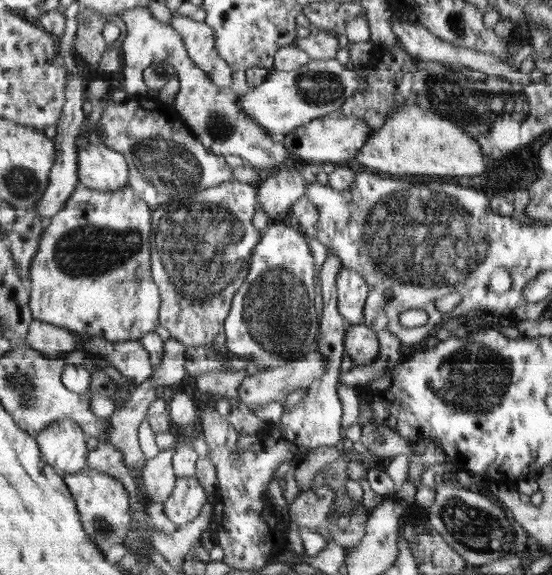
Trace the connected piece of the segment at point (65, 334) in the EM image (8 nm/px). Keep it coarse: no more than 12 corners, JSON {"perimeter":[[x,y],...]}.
{"perimeter":[[34,319],[24,339],[46,358],[81,347],[76,332]]}

